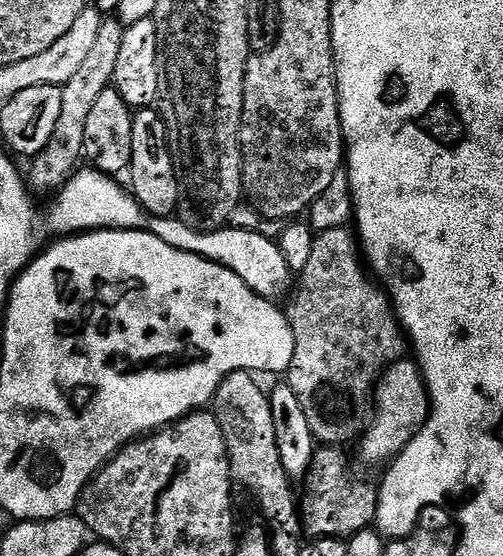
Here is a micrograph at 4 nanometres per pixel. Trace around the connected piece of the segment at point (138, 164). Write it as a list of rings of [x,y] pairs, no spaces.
[[[155,108],[137,109],[133,112],[132,130],[130,131],[130,155],[132,156],[132,161],[128,165],[126,177],[127,180],[132,180],[132,185],[130,184],[132,196],[143,207],[149,218],[173,216],[180,198],[178,195],[178,179],[176,178],[174,163],[172,162],[170,147],[168,146],[166,123],[160,118],[160,114]]]

